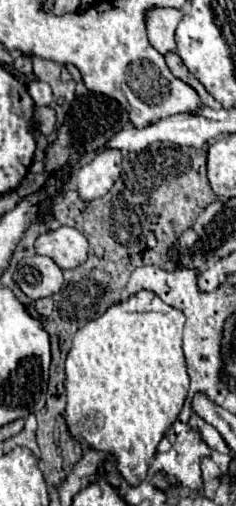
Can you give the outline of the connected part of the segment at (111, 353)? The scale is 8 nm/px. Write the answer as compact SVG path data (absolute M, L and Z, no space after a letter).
M144 290L84 324L67 354L68 434L86 440L96 452L116 456L116 468L130 486L146 478L156 448L176 422L188 394L182 330L184 314Z

